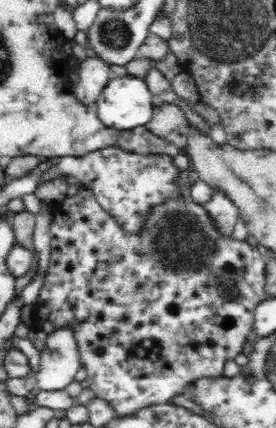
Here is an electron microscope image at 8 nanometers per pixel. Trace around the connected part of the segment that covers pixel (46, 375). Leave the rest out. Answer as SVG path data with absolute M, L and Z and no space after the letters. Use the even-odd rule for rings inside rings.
M62 326L47 336L46 347L37 354L36 389L40 391L64 390L78 370L81 370L79 347L71 326Z

